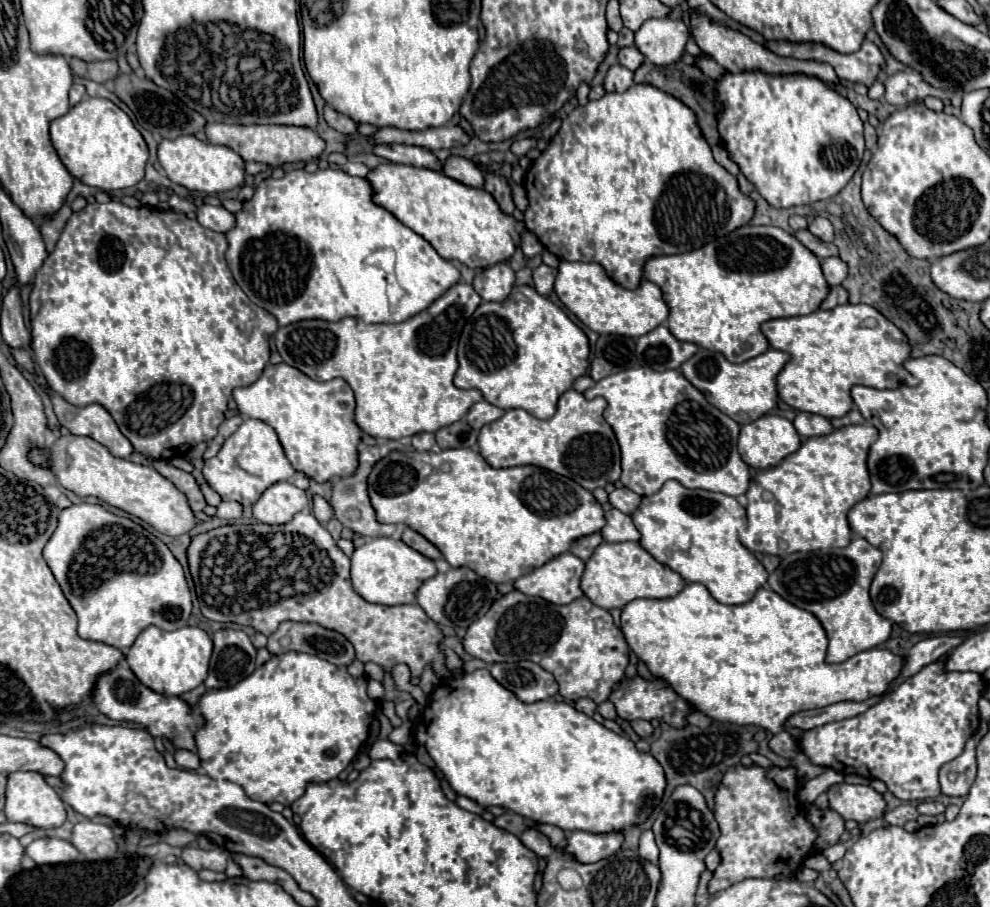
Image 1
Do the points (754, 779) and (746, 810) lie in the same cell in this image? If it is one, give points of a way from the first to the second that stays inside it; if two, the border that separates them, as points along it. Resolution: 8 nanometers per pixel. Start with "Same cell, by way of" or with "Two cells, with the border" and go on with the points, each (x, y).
Same cell, by way of (744, 803)

